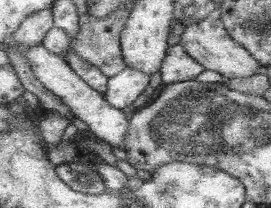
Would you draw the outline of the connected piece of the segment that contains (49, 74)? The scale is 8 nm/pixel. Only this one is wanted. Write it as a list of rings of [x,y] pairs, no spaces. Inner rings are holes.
[[[45,45],[28,47],[24,49],[22,54],[29,60],[30,66],[41,83],[47,89],[55,92],[65,102],[65,105],[73,110],[77,118],[88,123],[89,130],[99,140],[105,141],[111,147],[124,149],[130,126],[130,118],[127,117],[126,110],[113,107],[103,92],[93,89],[81,76],[75,73],[75,70],[65,61],[64,57],[52,53]]]

